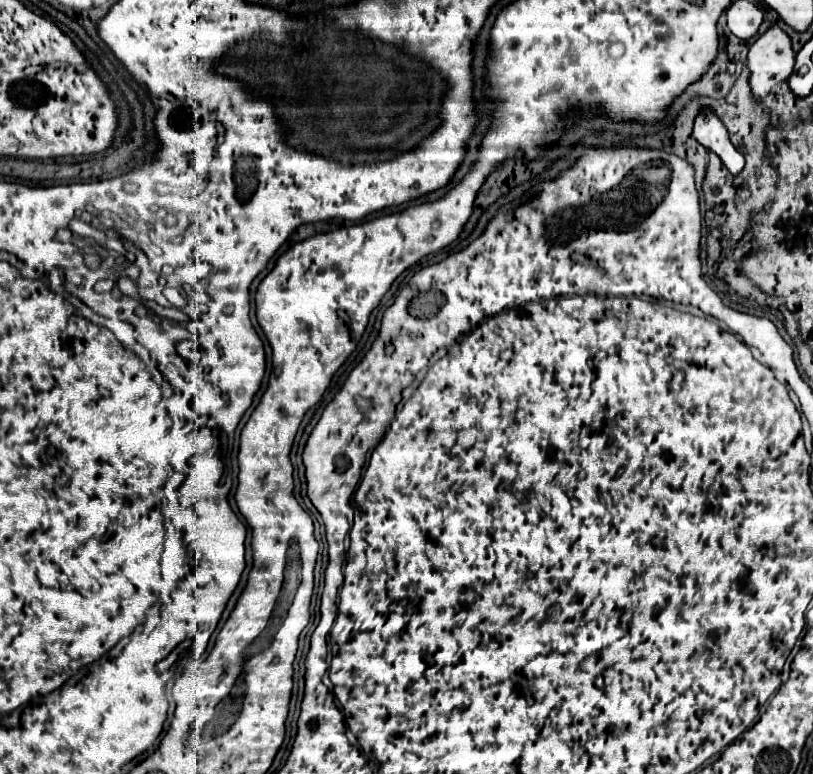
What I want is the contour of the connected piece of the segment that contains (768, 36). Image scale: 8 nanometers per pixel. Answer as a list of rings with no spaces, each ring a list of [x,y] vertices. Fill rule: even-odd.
[[[771,26],[751,48],[747,54],[747,70],[749,70],[749,88],[753,98],[763,100],[769,90],[787,80],[795,66],[795,52],[791,50],[789,36]]]

